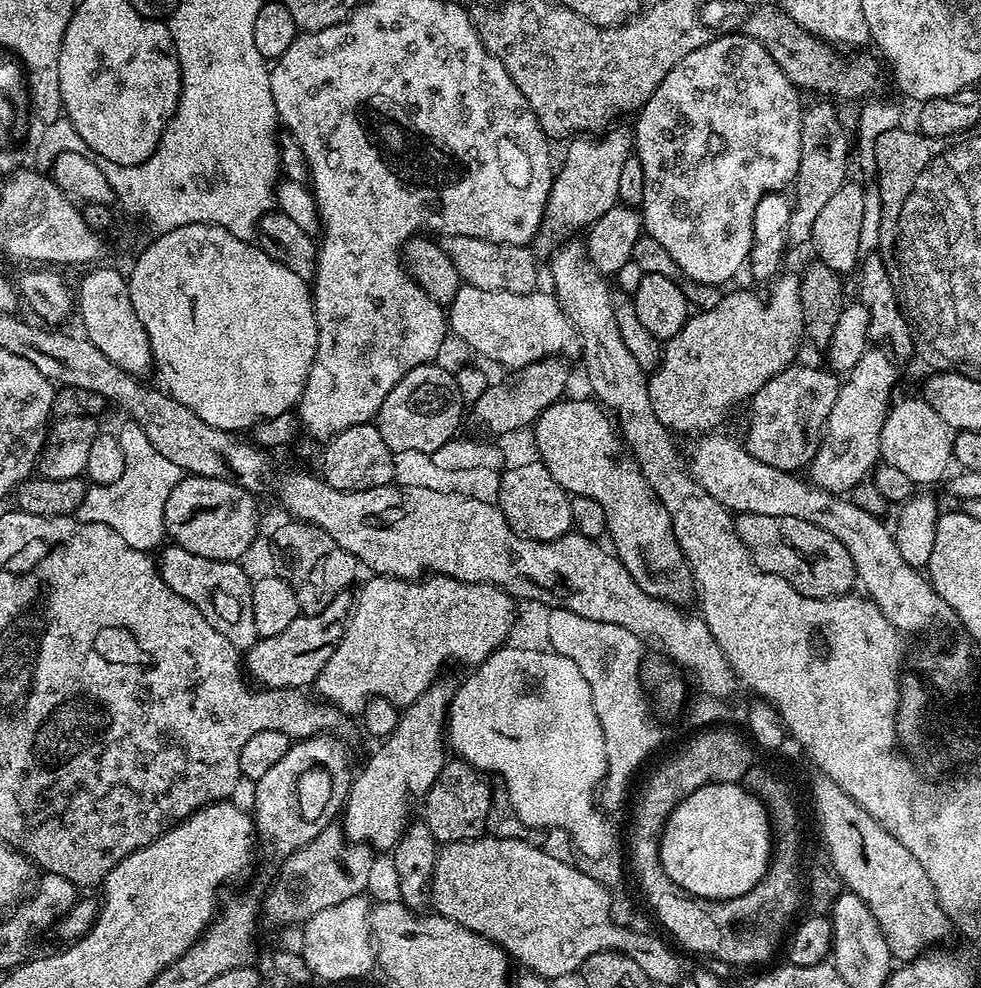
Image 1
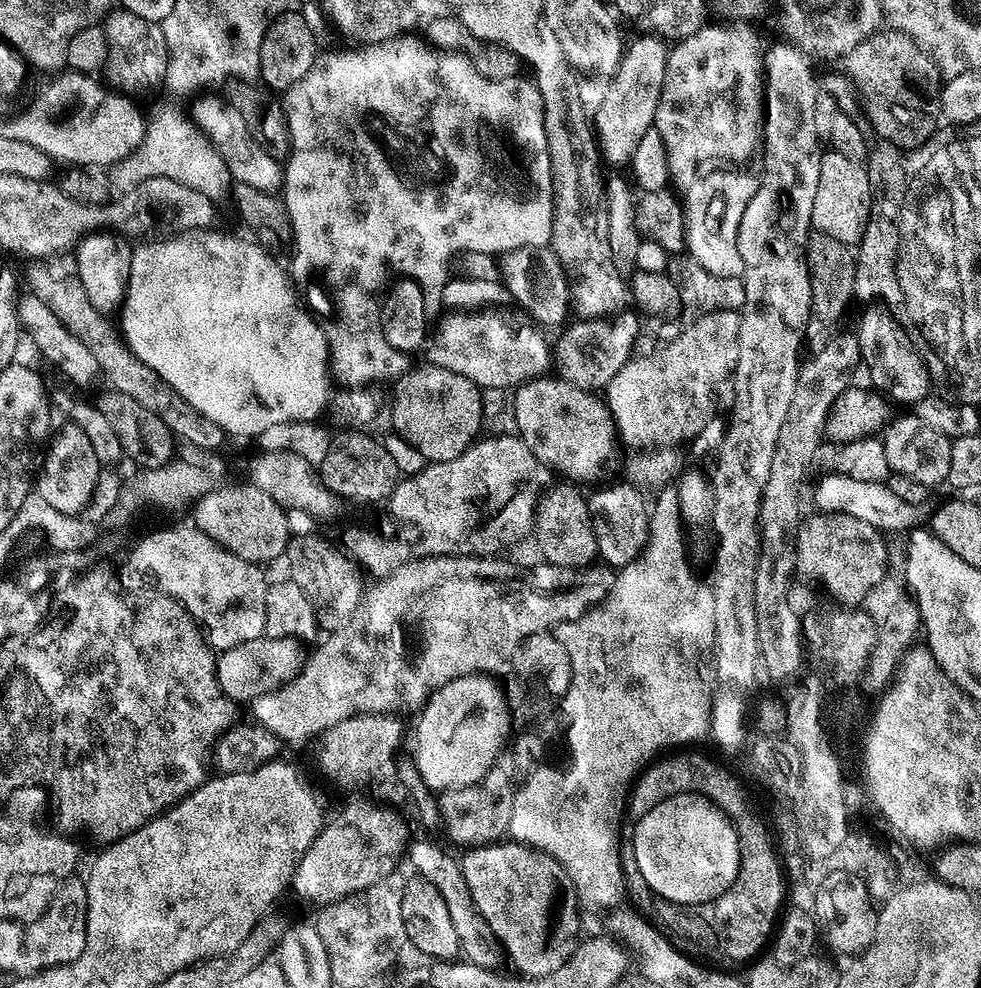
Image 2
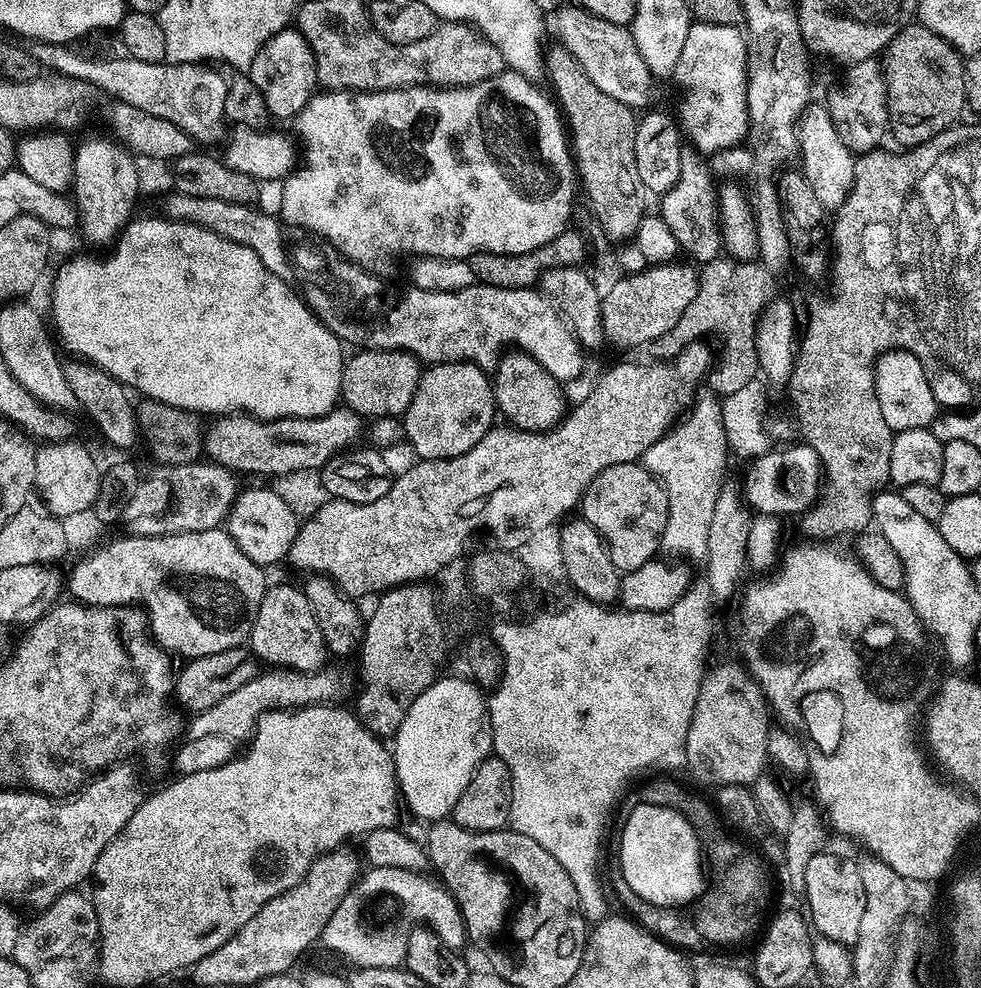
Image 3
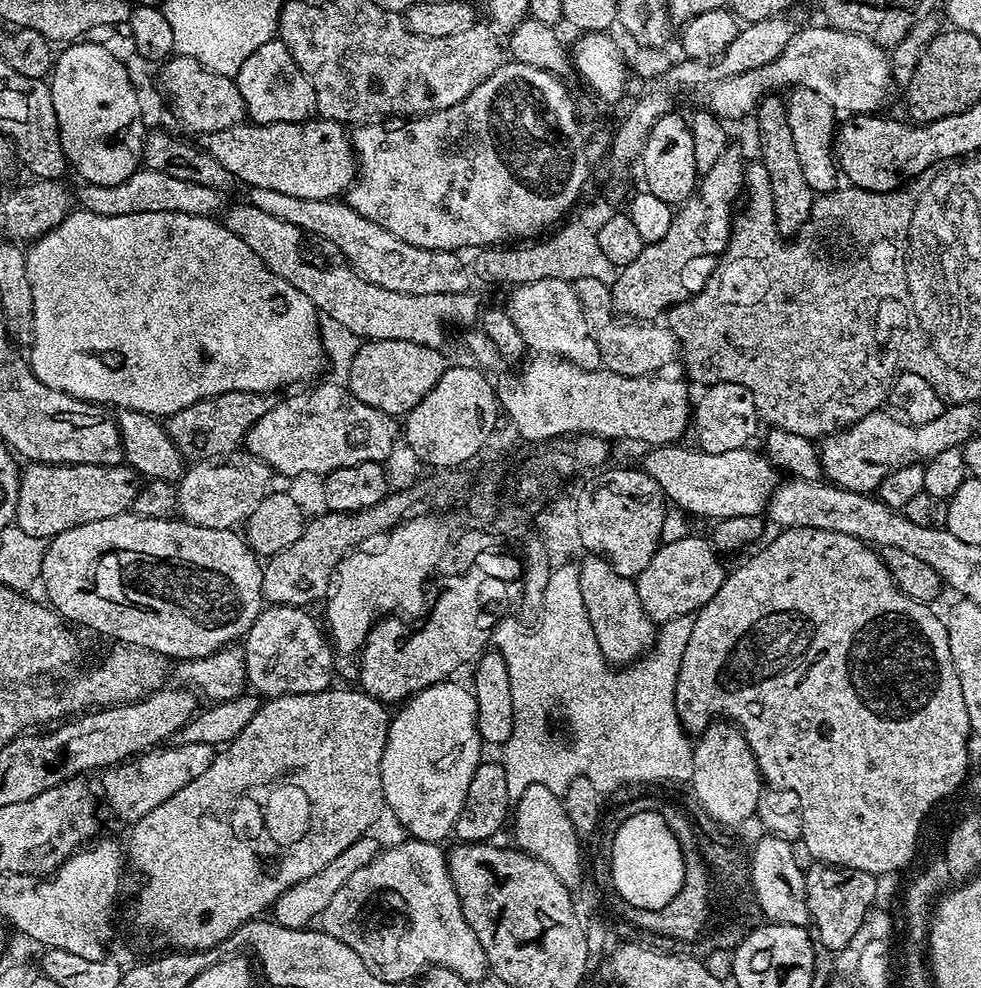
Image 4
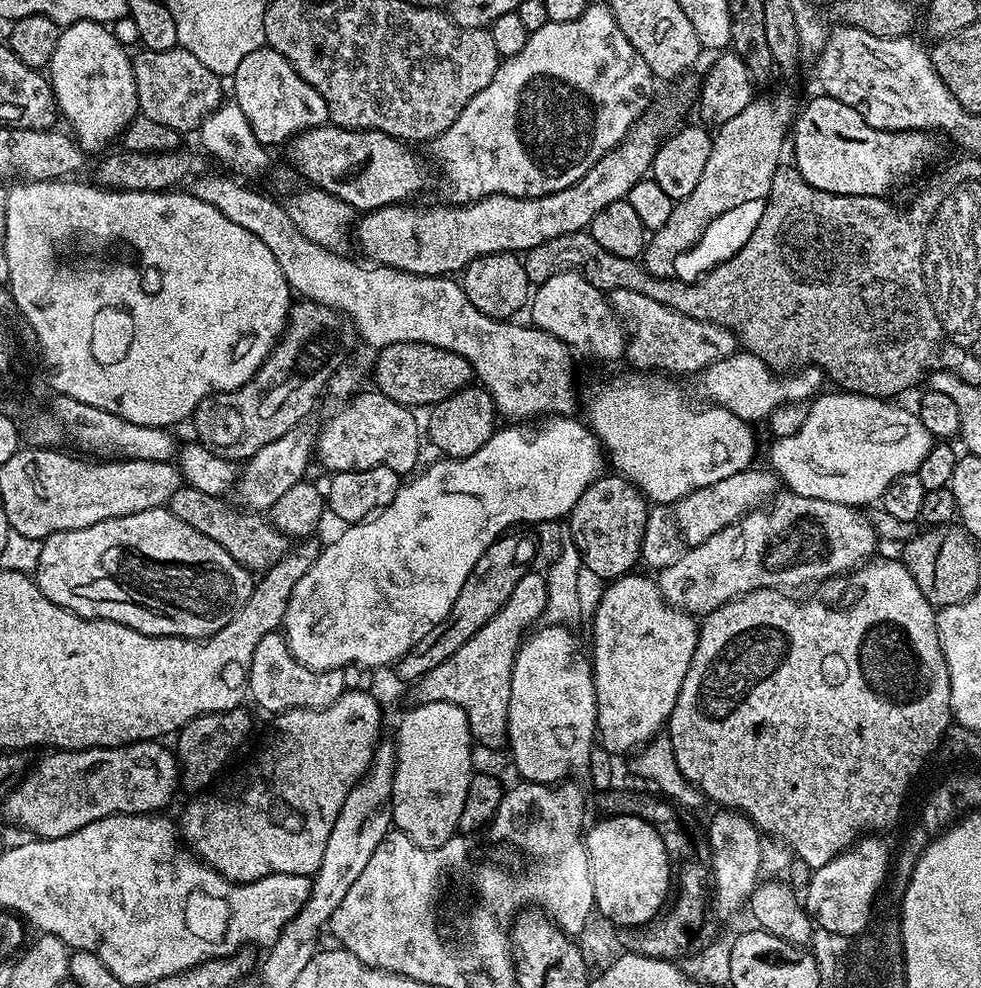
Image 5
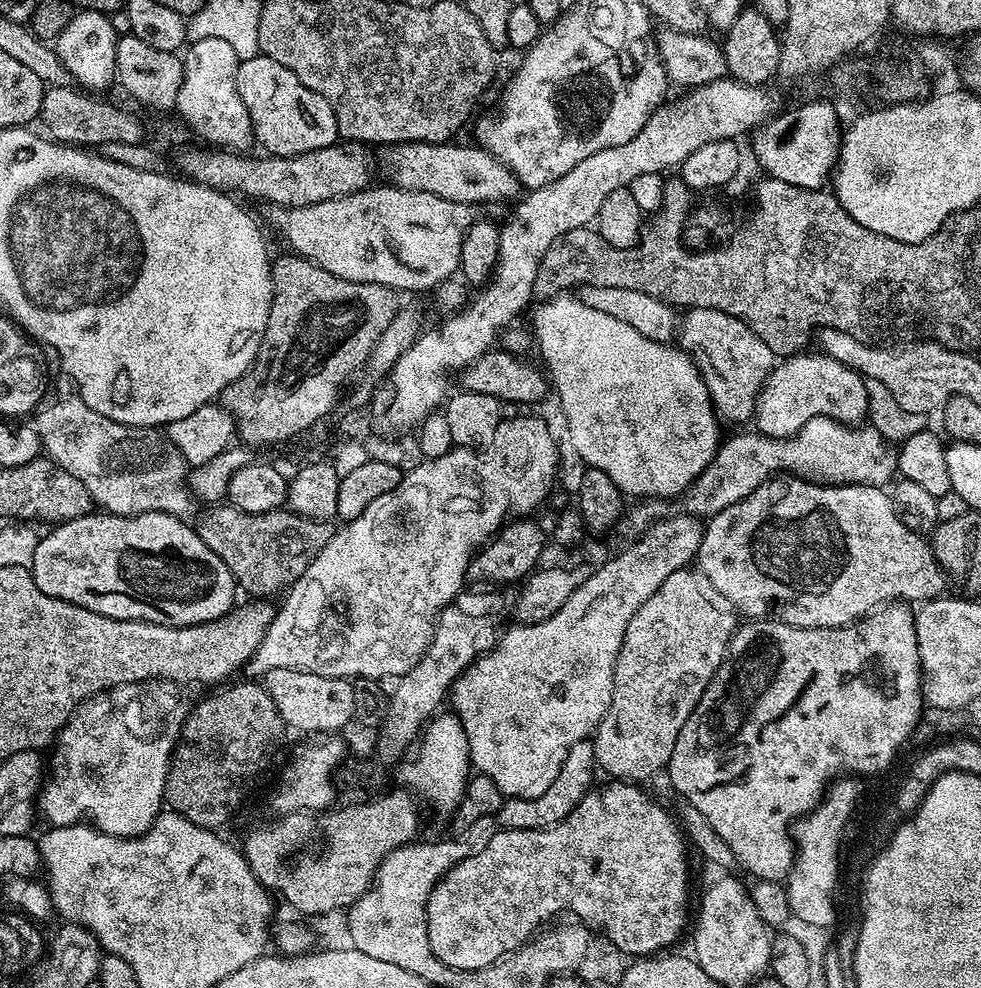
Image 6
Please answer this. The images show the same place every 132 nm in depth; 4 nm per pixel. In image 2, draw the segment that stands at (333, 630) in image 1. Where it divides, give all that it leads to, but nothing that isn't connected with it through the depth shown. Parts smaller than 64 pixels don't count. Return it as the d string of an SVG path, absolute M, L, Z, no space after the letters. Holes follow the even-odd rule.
M260 636L250 642L242 642L242 646L223 649L216 657L216 677L218 686L229 698L237 702L251 702L262 694L270 694L290 682L300 672L306 659L306 648L296 637L270 638Z

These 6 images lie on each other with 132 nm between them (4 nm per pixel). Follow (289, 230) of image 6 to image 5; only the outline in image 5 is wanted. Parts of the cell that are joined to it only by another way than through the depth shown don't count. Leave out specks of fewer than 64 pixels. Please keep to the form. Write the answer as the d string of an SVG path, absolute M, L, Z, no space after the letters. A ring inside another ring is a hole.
M672 96L669 100L653 99L648 109L636 119L634 126L624 135L624 139L610 149L578 182L566 186L566 190L558 190L549 196L507 196L494 194L484 196L467 204L436 204L433 208L411 208L411 203L386 204L381 208L365 211L359 217L354 228L355 239L360 239L360 248L369 256L369 261L380 266L397 268L415 276L448 276L463 273L470 261L479 256L494 252L515 252L527 254L534 246L542 246L542 242L550 242L550 238L565 236L571 232L585 231L592 220L610 202L625 199L634 190L639 180L645 179L652 171L654 154L664 139L685 123L688 112L688 100L684 96Z

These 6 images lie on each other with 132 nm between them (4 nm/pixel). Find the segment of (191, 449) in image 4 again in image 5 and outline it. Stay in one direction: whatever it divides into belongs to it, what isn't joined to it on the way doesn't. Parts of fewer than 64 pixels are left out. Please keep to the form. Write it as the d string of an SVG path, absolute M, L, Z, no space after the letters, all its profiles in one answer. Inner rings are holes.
M297 299L288 309L288 323L284 325L283 336L272 345L271 352L251 380L233 392L214 392L196 407L190 417L190 424L196 427L195 439L222 458L233 462L248 461L262 450L262 446L270 446L270 442L282 438L282 434L309 419L320 392L322 396L328 380L342 367L357 344L356 328L344 313L319 304L317 300Z

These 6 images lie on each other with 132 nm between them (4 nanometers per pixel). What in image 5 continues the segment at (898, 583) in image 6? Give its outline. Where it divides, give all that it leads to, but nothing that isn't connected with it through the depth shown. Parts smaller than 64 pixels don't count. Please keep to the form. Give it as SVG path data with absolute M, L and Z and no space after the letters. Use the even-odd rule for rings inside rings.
M787 490L777 491L774 499L763 508L754 508L741 520L735 520L718 530L706 542L694 546L670 566L659 569L660 593L668 604L693 614L707 614L718 610L726 602L759 588L792 590L803 584L816 584L831 576L843 577L860 567L873 555L878 537L872 521L863 516L859 507L838 502L822 502L822 498L802 498Z

